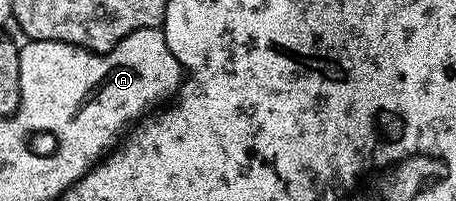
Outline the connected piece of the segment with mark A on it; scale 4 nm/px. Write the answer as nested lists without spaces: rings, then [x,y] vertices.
[[[159,28],[133,32],[107,54],[92,54],[80,46],[53,40],[28,41],[26,45],[19,56],[21,74],[39,74],[39,78],[21,78],[23,99],[16,113],[27,126],[23,130],[29,143],[27,150],[34,150],[39,162],[47,158],[47,170],[59,170],[59,178],[67,178],[67,174],[84,178],[92,166],[120,145],[123,130],[130,131],[148,112],[174,99],[185,81],[185,71]]]

